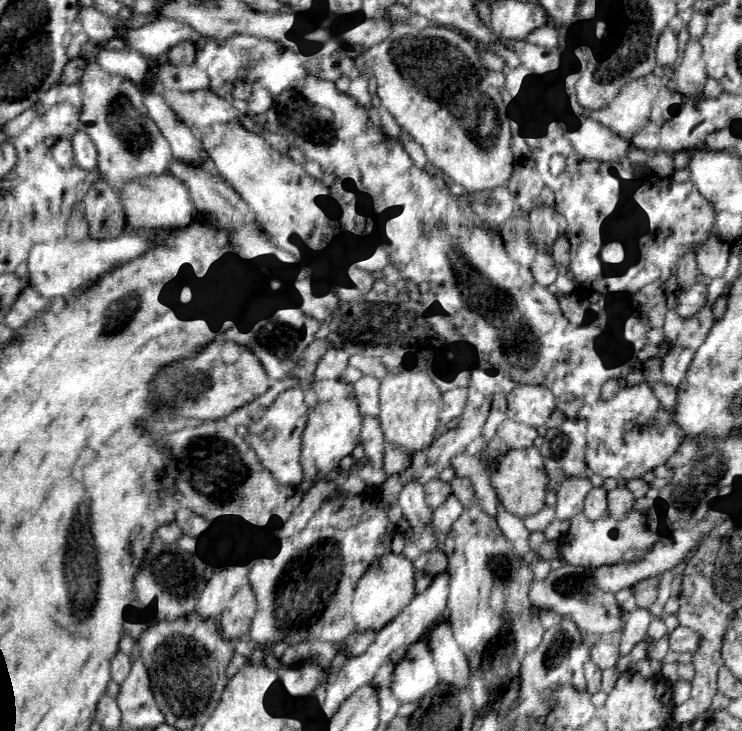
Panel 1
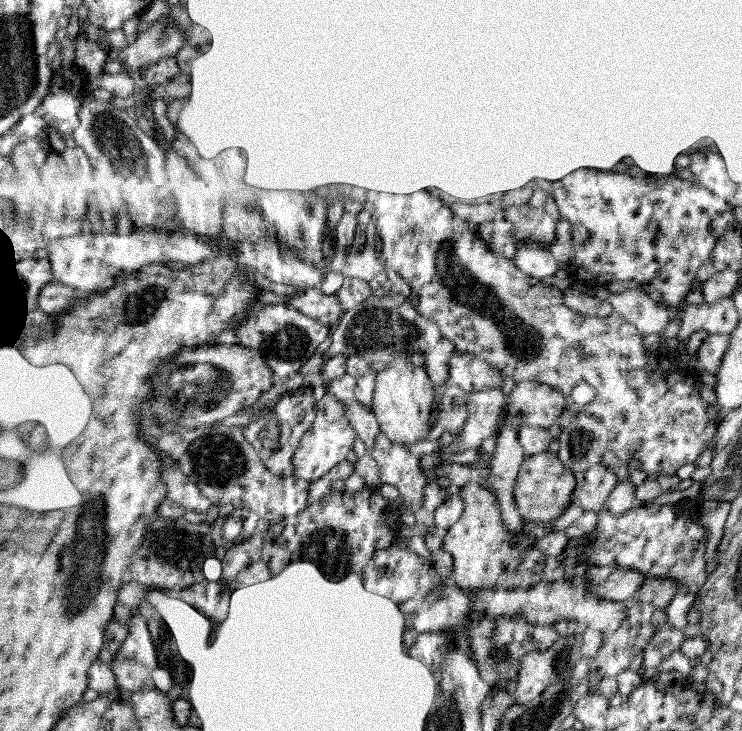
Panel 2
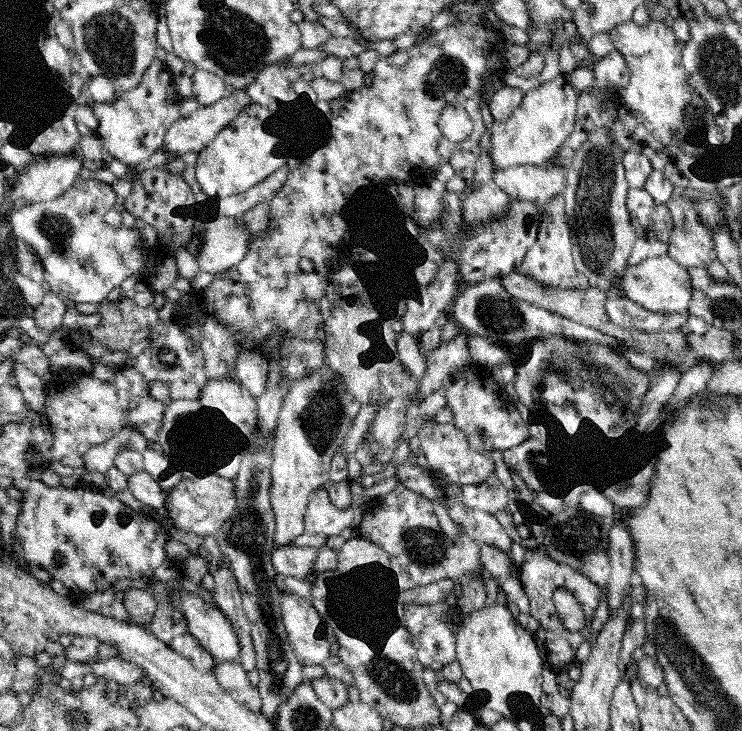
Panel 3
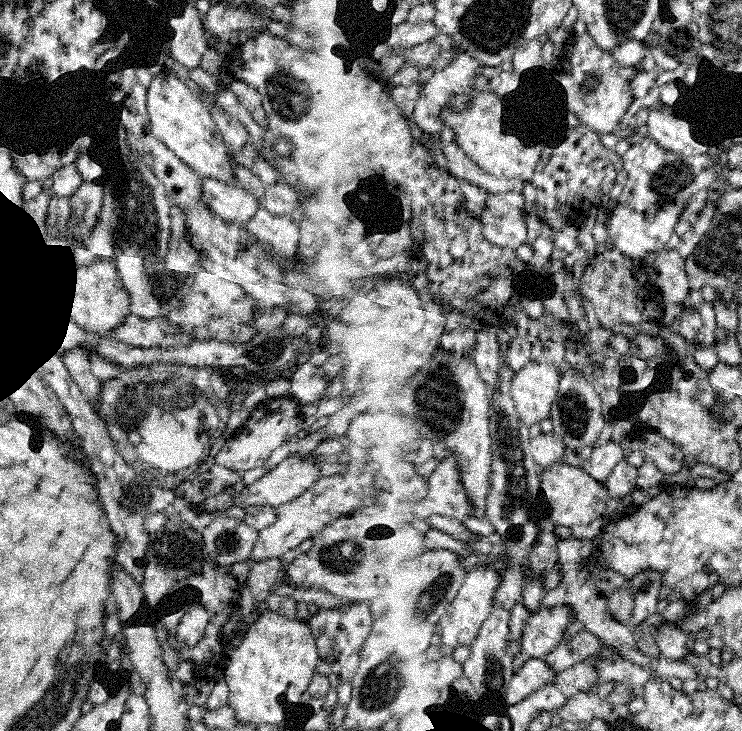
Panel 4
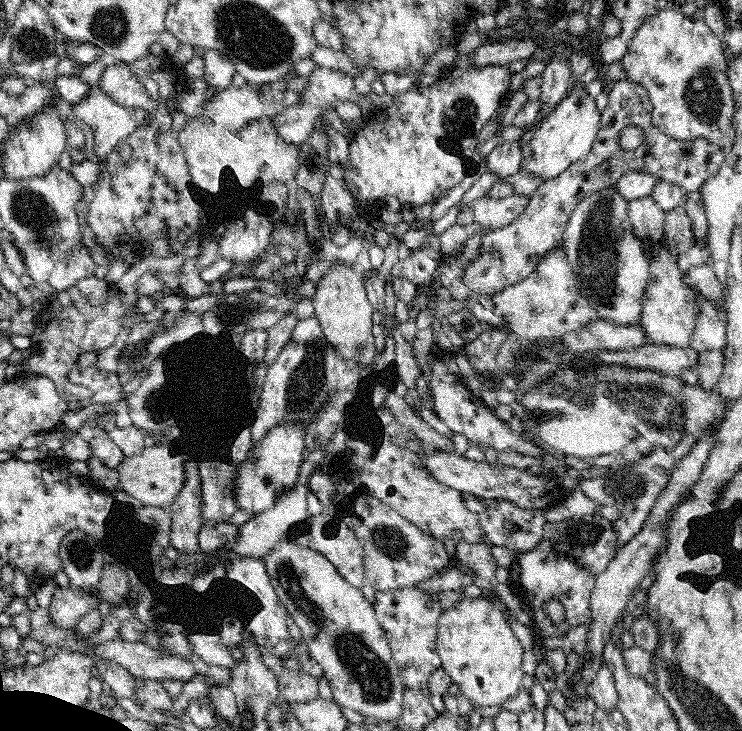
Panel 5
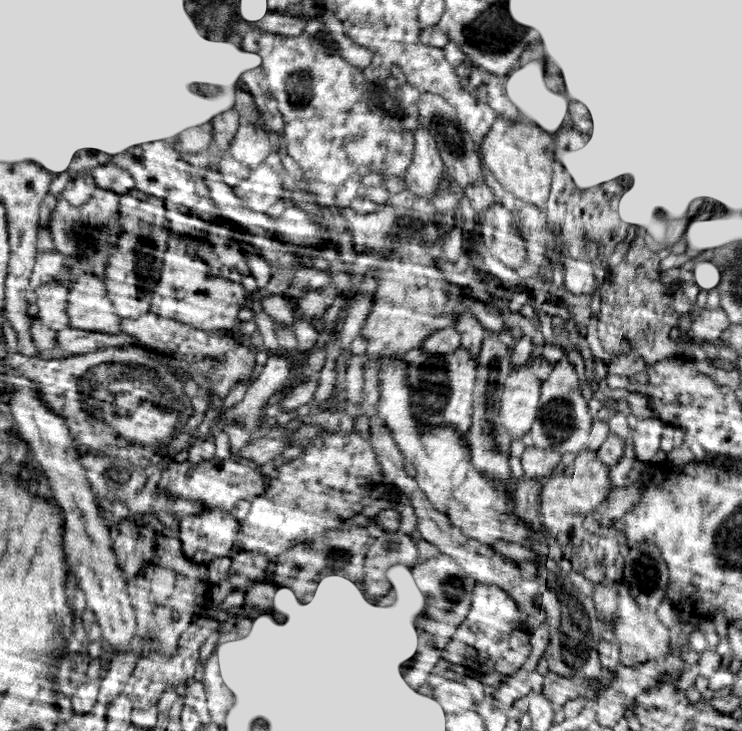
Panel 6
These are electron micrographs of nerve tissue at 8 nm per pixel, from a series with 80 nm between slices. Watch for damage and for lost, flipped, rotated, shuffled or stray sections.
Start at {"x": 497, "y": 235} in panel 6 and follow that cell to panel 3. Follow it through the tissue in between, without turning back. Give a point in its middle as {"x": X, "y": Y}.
{"x": 225, "y": 241}

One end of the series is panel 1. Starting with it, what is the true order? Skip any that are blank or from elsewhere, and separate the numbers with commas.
1, 2, 3, 4, 5, 6

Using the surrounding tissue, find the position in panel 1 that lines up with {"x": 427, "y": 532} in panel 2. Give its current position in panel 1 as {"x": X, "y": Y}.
{"x": 424, "y": 529}

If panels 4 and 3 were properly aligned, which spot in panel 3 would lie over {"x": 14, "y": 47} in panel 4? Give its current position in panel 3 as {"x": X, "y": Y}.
{"x": 707, "y": 65}

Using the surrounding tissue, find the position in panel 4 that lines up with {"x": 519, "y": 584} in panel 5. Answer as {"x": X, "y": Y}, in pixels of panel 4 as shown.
{"x": 227, "y": 597}

